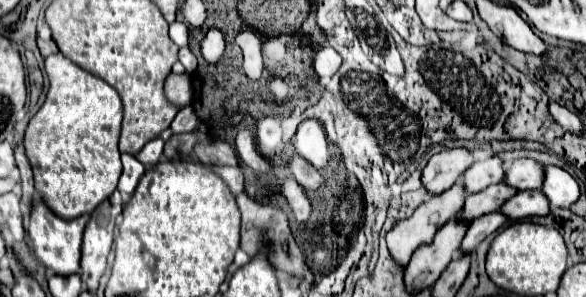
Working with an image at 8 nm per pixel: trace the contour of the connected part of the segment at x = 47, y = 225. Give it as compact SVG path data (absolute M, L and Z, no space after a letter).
M44 201L32 203L30 217L28 217L28 235L32 237L32 251L34 255L50 267L58 275L72 275L80 271L80 247L82 247L82 233L86 223L90 221L90 215L80 215L76 219L62 219L54 215Z

